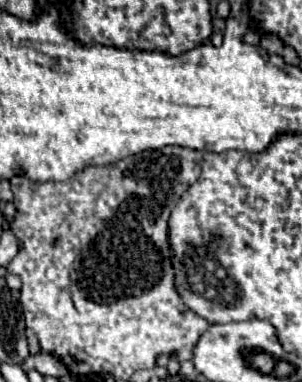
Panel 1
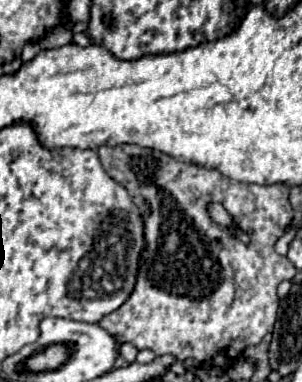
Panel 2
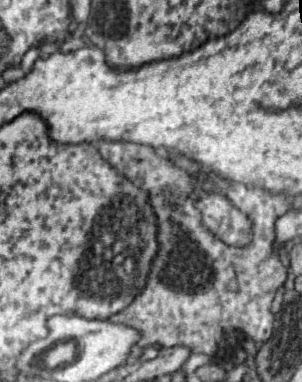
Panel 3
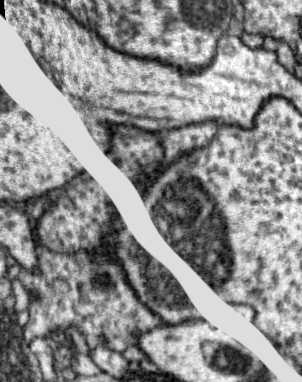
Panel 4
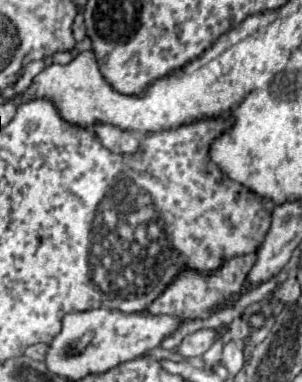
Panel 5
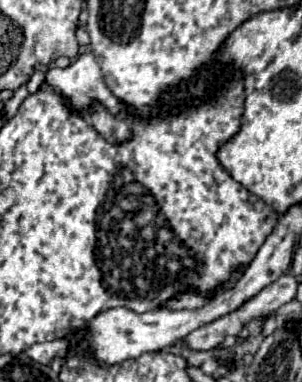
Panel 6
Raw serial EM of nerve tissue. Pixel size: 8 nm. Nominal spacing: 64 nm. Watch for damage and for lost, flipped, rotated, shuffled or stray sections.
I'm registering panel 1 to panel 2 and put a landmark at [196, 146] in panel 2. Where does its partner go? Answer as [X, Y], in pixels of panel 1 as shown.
[105, 146]

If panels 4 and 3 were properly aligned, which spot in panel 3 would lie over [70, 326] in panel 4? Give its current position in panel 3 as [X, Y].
[223, 319]

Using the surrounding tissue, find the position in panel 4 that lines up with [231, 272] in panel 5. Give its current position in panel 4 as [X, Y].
[65, 276]

